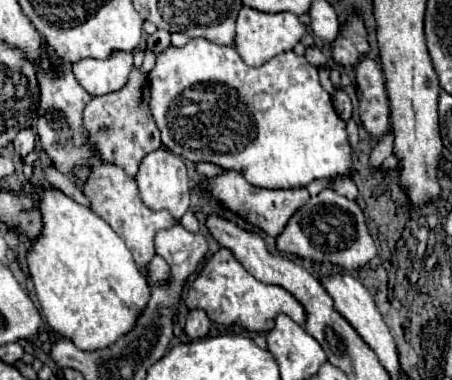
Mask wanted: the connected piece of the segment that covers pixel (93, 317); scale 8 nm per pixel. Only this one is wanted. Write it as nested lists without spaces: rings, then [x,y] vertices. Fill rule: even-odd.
[[[43,189],[39,193],[39,201],[43,213],[43,231],[33,241],[33,249],[27,255],[27,263],[47,323],[61,337],[69,339],[77,349],[83,351],[107,349],[119,337],[129,333],[135,327],[141,313],[145,311],[145,305],[151,297],[147,273],[137,267],[123,239],[91,209],[75,203],[71,197],[55,189]]]

